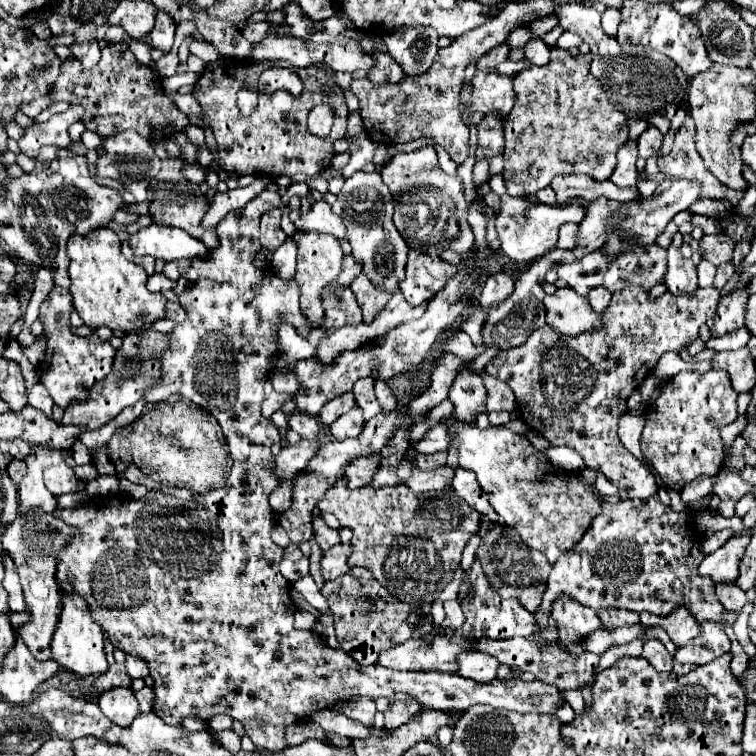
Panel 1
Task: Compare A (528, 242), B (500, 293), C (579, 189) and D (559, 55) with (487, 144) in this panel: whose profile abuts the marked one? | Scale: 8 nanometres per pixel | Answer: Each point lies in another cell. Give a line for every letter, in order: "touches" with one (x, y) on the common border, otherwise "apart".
A: apart
B: apart
C: apart
D: touches (503, 135)

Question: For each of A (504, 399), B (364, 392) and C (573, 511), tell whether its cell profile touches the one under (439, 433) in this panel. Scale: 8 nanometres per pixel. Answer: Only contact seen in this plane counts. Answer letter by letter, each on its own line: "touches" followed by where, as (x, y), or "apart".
A: apart
B: apart
C: touches (449, 432)

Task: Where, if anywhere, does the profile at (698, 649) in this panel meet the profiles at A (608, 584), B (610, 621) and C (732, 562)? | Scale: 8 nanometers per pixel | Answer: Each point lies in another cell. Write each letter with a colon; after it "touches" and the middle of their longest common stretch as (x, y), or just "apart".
A: touches (711, 620)
B: apart
C: apart

